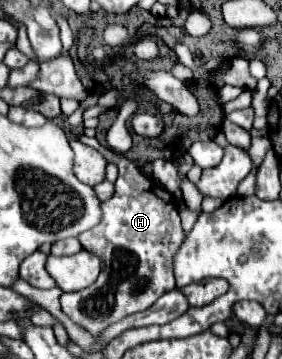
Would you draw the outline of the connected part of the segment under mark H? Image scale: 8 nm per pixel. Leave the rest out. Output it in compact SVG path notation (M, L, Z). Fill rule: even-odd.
M82 134L78 140L96 148L108 162L118 166L116 194L102 202L100 224L78 236L82 248L100 256L102 272L92 286L60 296L62 312L96 336L112 322L150 308L162 294L176 288L172 256L184 240L184 230L180 226L178 204L166 188L160 188L160 184L146 176L140 166L102 146L96 138Z

